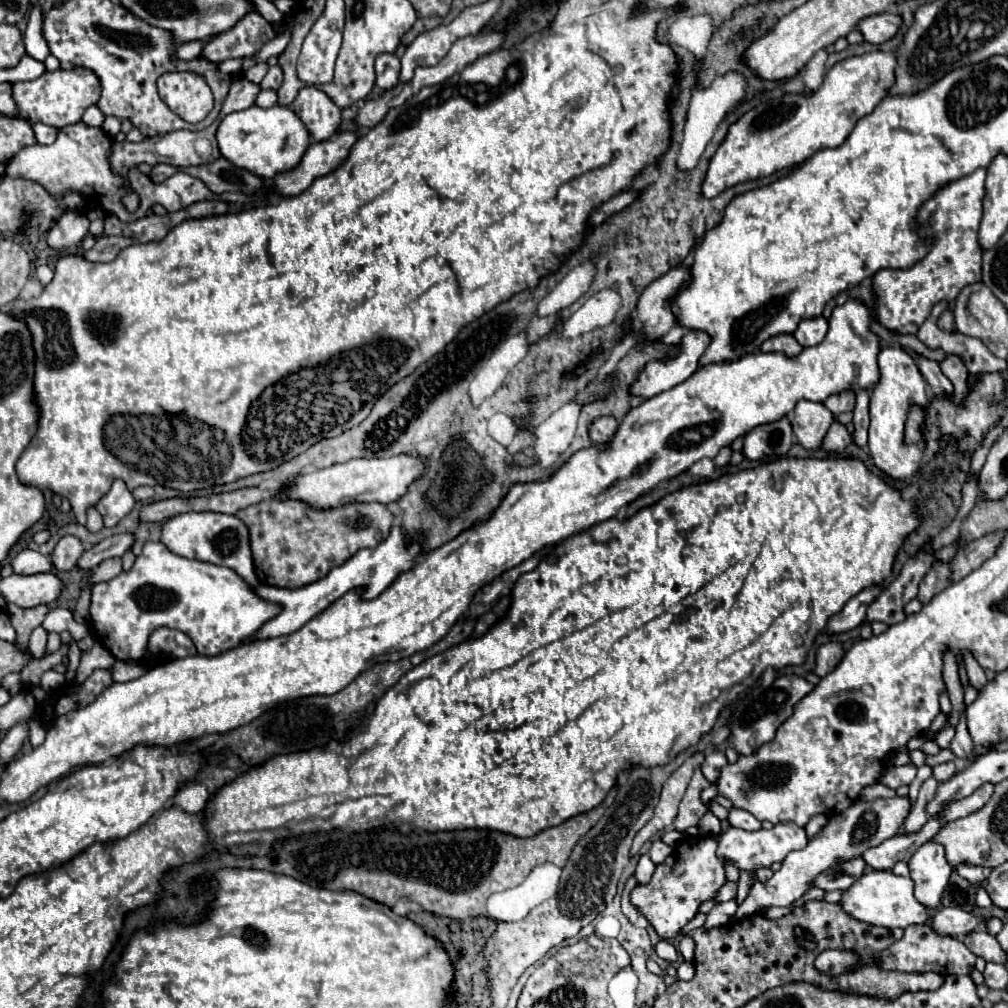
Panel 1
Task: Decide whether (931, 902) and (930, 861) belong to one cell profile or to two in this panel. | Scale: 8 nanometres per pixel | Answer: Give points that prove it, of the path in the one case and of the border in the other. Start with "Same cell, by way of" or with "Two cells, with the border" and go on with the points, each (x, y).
Same cell, by way of (931, 888)

